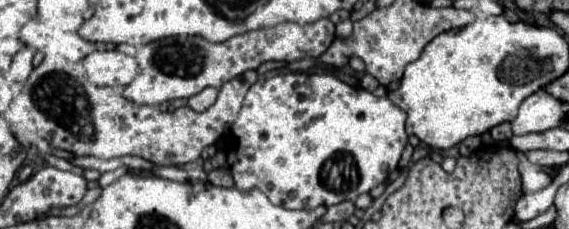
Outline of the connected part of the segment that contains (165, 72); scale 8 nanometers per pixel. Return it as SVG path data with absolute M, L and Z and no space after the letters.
M321 18L311 24L295 24L283 22L273 28L253 30L245 34L237 34L225 42L209 42L201 36L175 36L163 38L145 44L137 54L139 72L135 80L125 86L123 96L133 100L135 104L157 106L177 98L191 98L207 86L221 88L227 80L259 68L269 60L301 60L301 58L317 58L321 56L331 42L335 40L335 24L329 18Z

